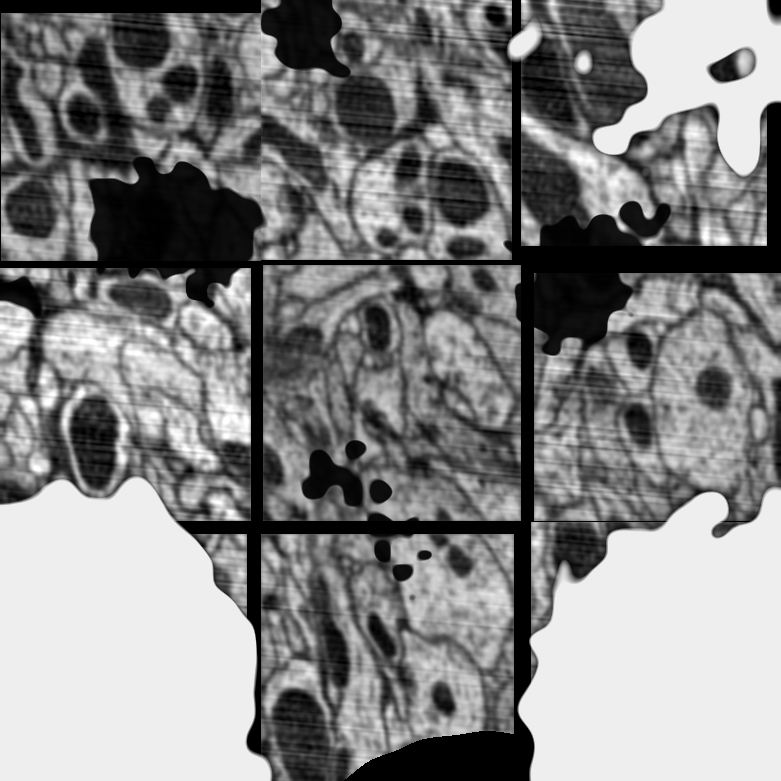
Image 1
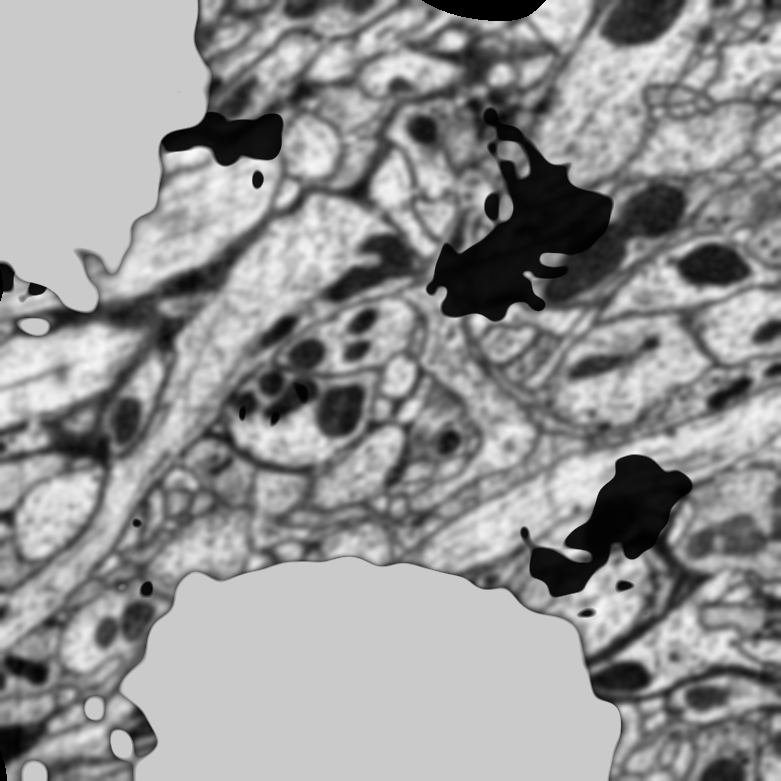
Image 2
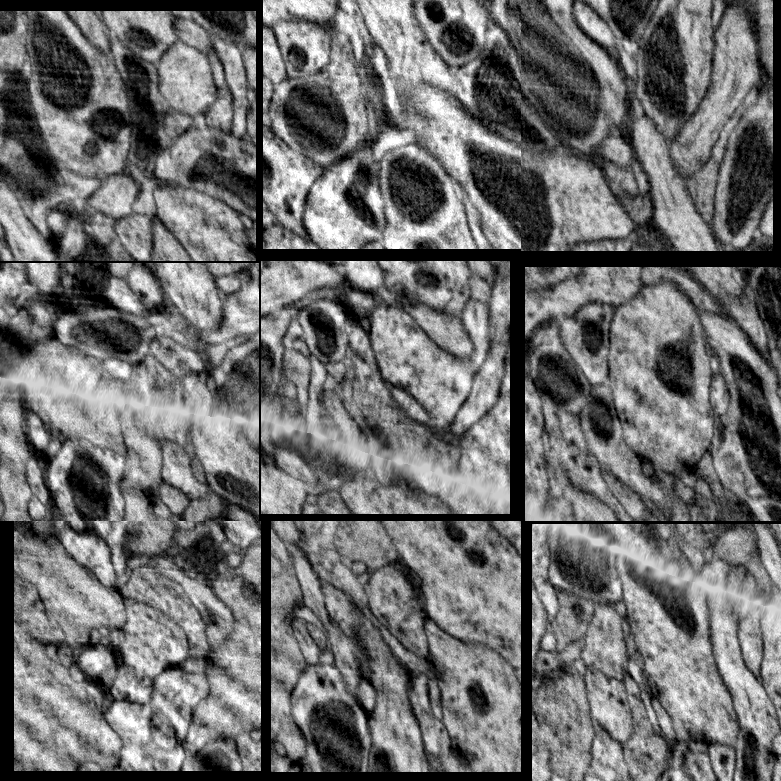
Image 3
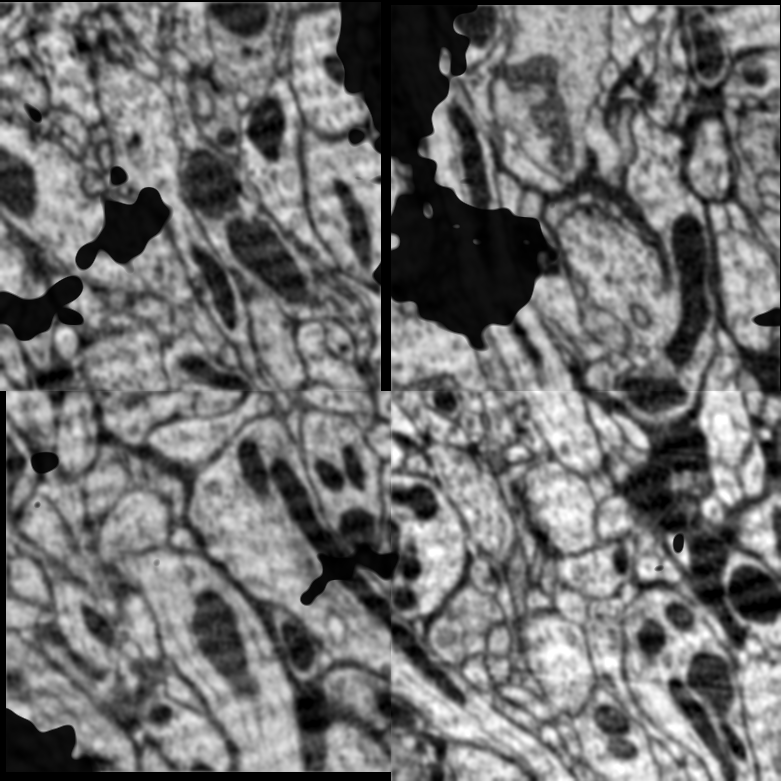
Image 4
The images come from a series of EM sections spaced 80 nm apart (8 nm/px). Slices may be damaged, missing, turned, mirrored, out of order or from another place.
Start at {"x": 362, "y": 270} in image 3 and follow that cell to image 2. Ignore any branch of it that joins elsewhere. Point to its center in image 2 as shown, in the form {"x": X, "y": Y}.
{"x": 399, "y": 376}

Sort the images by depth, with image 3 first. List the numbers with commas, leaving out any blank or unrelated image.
3, 1, 4, 2

